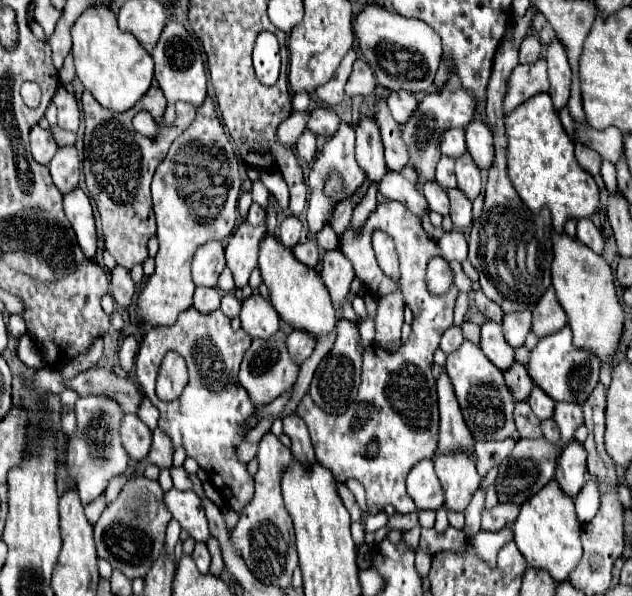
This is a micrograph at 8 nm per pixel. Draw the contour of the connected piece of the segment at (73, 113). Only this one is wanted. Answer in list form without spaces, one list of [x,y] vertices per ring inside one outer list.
[[[57,88],[57,94],[53,98],[55,106],[57,106],[57,124],[63,128],[63,130],[71,130],[71,132],[77,132],[79,128],[79,106],[77,106],[77,100],[73,94],[69,94],[65,88]]]

